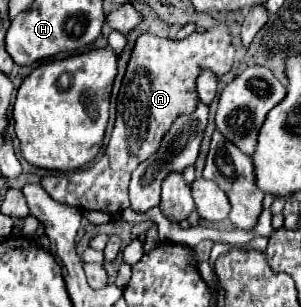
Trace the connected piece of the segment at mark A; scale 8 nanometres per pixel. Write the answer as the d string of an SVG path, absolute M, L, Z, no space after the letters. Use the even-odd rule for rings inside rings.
M223 25L193 33L181 41L141 33L121 83L117 97L117 121L103 156L85 171L43 177L41 187L55 201L77 209L103 211L107 215L123 213L131 205L127 189L133 169L157 151L163 135L181 113L191 113L195 109L199 101L195 89L197 73L201 69L211 69L217 73L217 77L223 77L231 69L233 53L235 49L231 45L231 35Z

